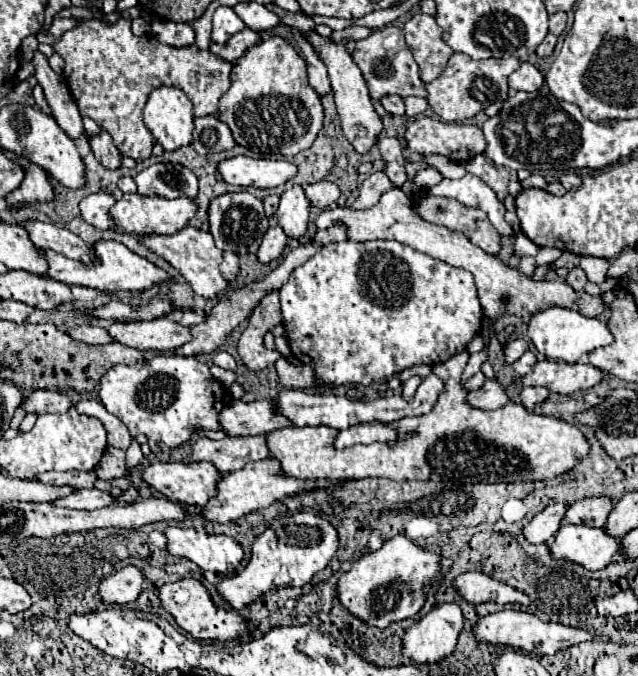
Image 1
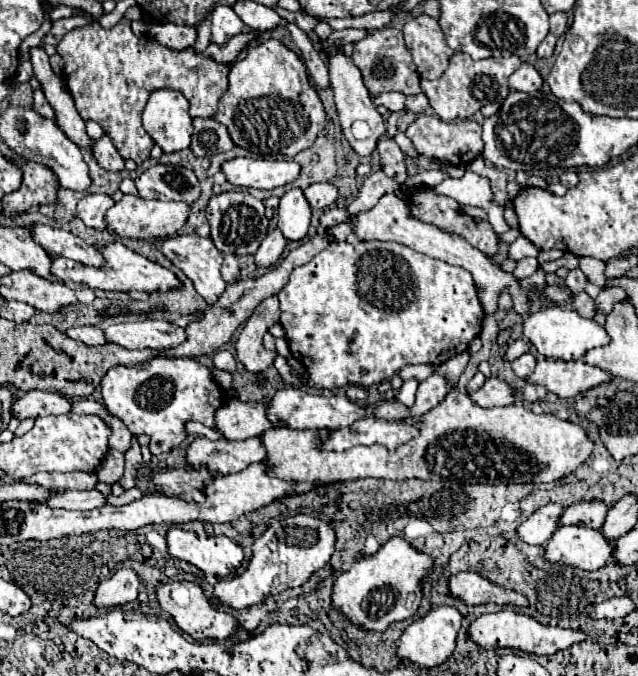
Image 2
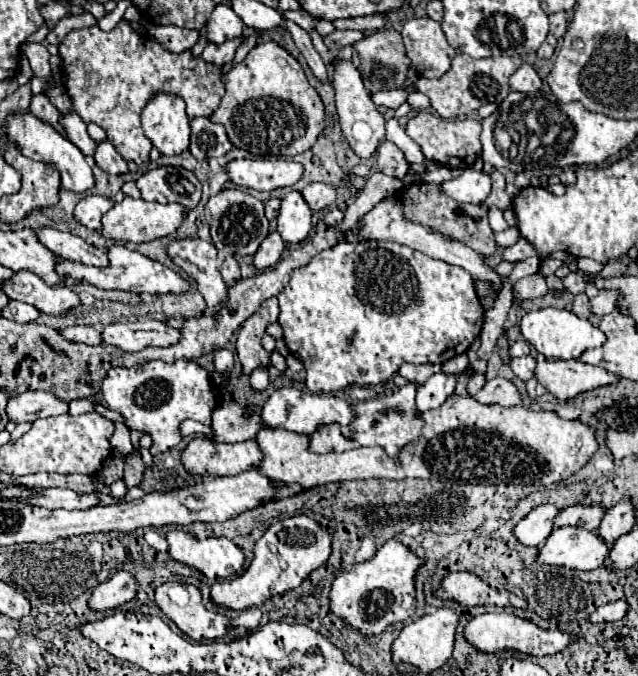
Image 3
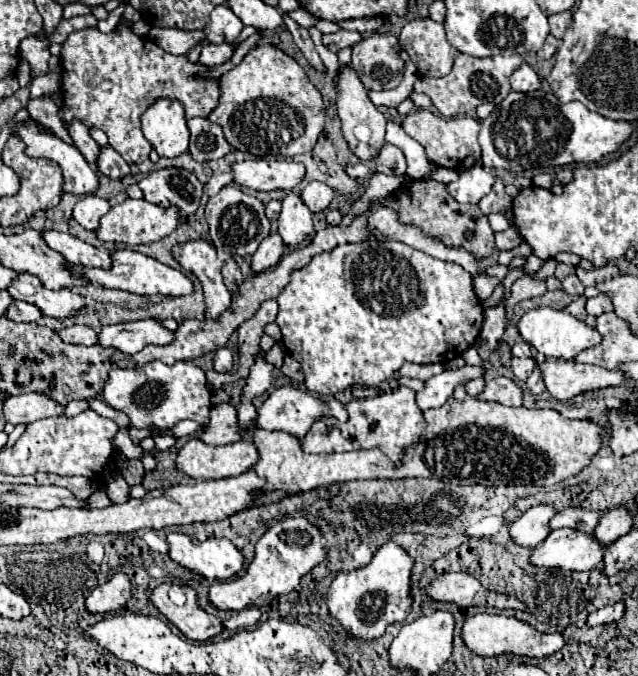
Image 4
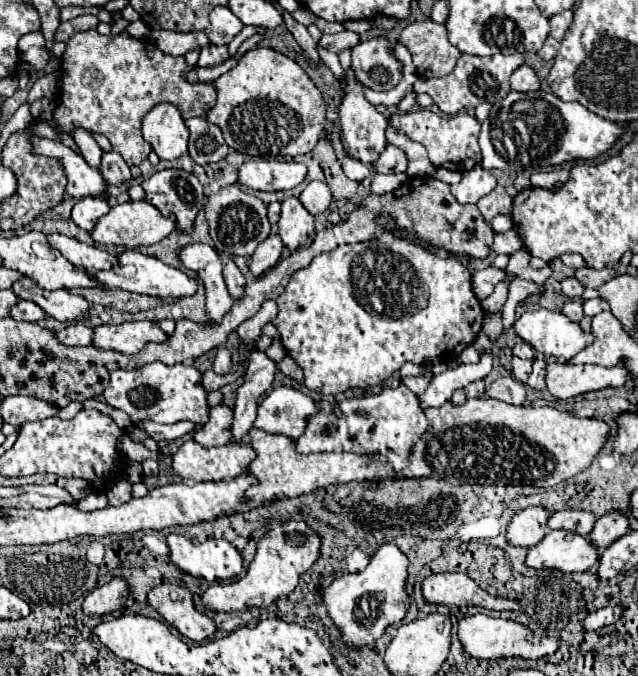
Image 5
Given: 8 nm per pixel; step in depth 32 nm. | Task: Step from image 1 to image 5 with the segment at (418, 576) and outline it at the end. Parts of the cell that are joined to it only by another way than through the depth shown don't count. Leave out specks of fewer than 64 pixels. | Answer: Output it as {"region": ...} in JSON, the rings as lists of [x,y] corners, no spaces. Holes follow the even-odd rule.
{"region":[[[392,542],[382,544],[362,572],[344,572],[334,578],[334,582],[324,590],[322,600],[328,608],[330,618],[342,630],[342,640],[348,646],[360,648],[364,644],[370,644],[378,640],[390,624],[404,620],[410,606],[410,596],[406,594],[406,580],[408,556]]]}

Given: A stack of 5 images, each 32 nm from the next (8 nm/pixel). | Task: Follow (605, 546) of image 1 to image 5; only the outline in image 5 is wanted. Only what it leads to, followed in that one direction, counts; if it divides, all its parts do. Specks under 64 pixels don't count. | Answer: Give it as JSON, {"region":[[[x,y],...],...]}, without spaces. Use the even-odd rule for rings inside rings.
{"region":[[[550,530],[542,542],[532,546],[526,556],[530,568],[558,568],[562,572],[586,572],[598,566],[598,548],[576,532]]]}

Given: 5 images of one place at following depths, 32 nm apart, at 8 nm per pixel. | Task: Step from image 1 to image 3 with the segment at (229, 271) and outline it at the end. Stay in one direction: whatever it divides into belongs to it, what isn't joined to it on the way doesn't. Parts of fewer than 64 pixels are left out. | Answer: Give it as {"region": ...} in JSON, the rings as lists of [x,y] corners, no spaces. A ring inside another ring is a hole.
{"region":[[[228,256],[224,260],[224,266],[222,266],[222,278],[228,286],[232,286],[234,282],[240,280],[240,268],[238,268],[238,262],[234,256]]]}

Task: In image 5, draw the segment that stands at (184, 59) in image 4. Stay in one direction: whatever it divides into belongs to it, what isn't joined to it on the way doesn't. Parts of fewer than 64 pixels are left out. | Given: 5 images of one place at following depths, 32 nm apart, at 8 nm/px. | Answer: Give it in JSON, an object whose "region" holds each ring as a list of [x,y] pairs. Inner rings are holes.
{"region":[[[86,30],[86,32],[76,32],[70,36],[66,42],[66,50],[62,54],[62,84],[60,84],[60,106],[56,106],[56,120],[60,130],[68,132],[74,126],[82,126],[88,132],[102,132],[106,138],[110,138],[112,148],[132,166],[132,164],[142,164],[148,154],[152,152],[152,146],[144,140],[140,132],[140,122],[142,116],[156,106],[158,102],[176,102],[184,110],[184,118],[192,116],[206,116],[208,108],[216,104],[216,88],[212,82],[188,82],[184,78],[186,72],[194,70],[194,66],[188,66],[184,56],[168,56],[156,48],[146,38],[134,38],[128,32],[120,32],[118,36],[104,36],[98,34],[96,30]]]}

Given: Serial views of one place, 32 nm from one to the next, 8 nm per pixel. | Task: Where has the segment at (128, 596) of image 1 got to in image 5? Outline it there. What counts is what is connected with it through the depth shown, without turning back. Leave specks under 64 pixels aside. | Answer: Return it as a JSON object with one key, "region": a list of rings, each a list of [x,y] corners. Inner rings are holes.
{"region":[[[114,576],[108,584],[98,586],[84,598],[82,610],[88,616],[104,616],[104,614],[116,612],[120,610],[120,606],[124,606],[124,602],[128,600],[128,594],[130,594],[128,582],[122,576]]]}

